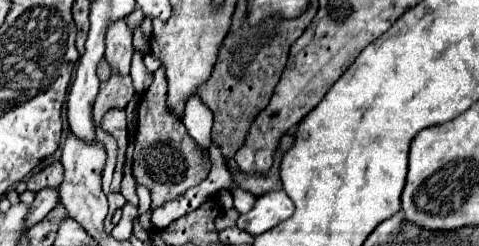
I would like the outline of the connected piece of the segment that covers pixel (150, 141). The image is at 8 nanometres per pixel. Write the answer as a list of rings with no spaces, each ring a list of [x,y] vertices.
[[[164,68],[153,74],[153,84],[141,96],[137,108],[139,124],[135,134],[135,152],[133,152],[133,178],[139,186],[145,186],[151,192],[151,206],[161,206],[191,186],[203,182],[211,170],[211,158],[205,148],[201,148],[185,130],[181,120],[175,120],[167,112],[167,78]]]

